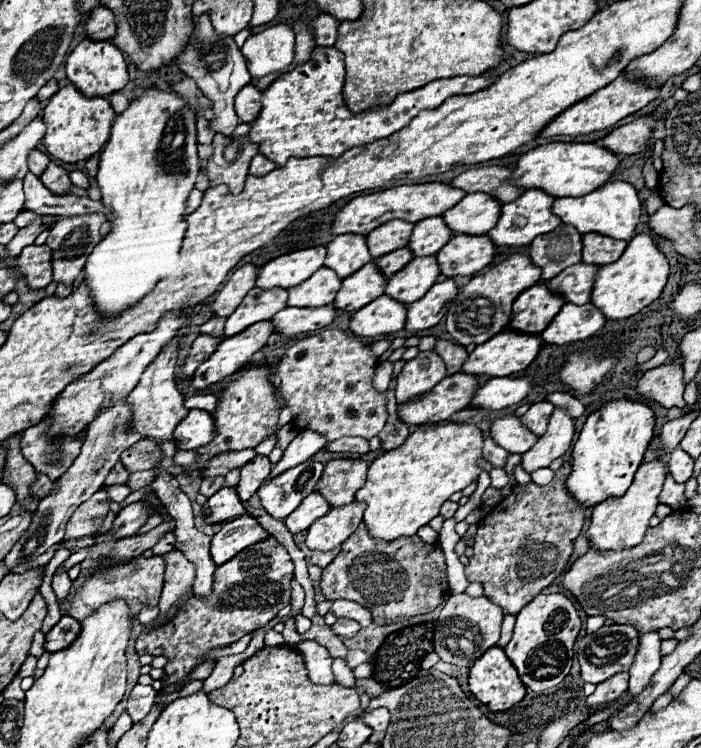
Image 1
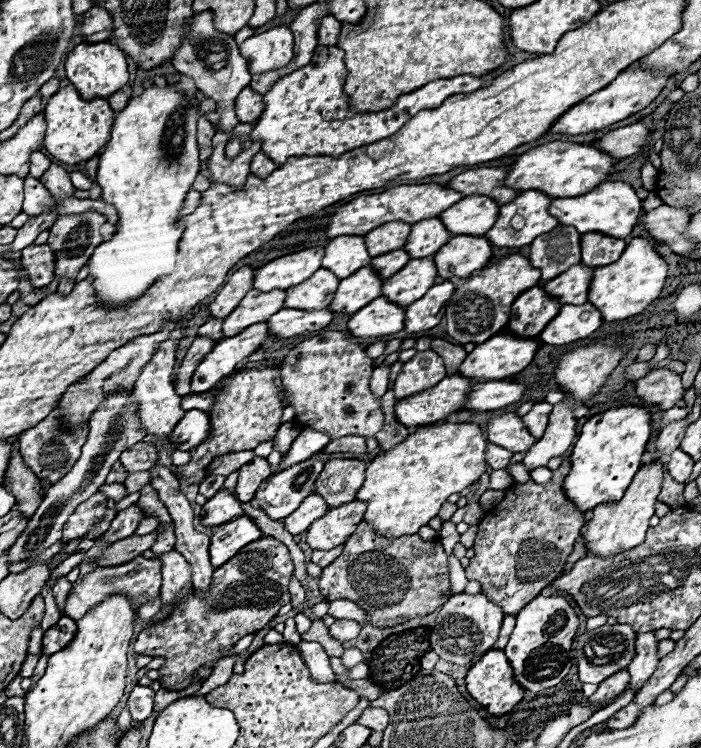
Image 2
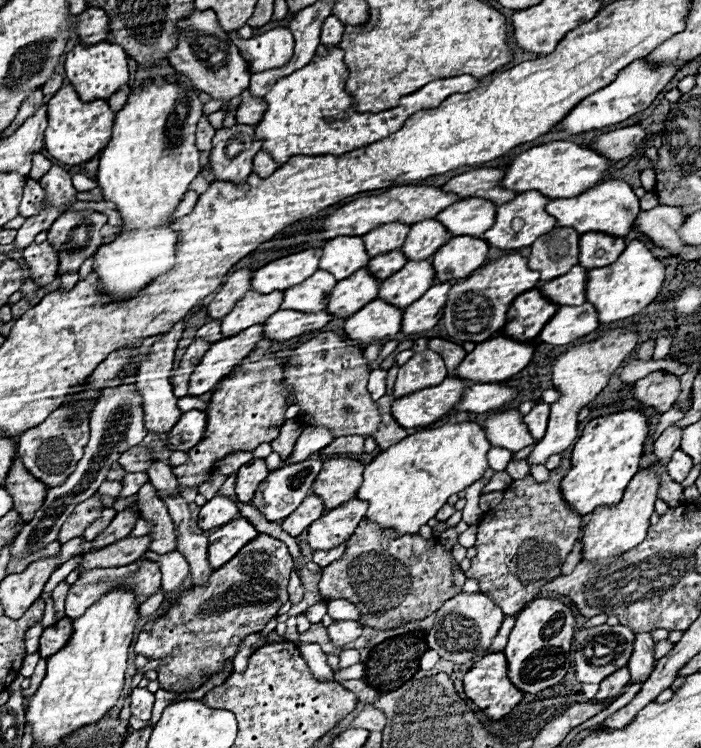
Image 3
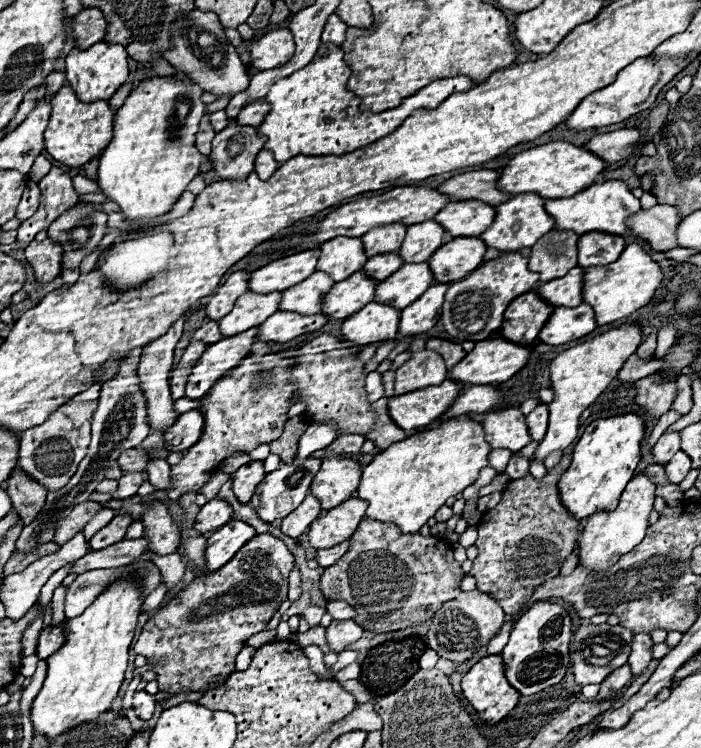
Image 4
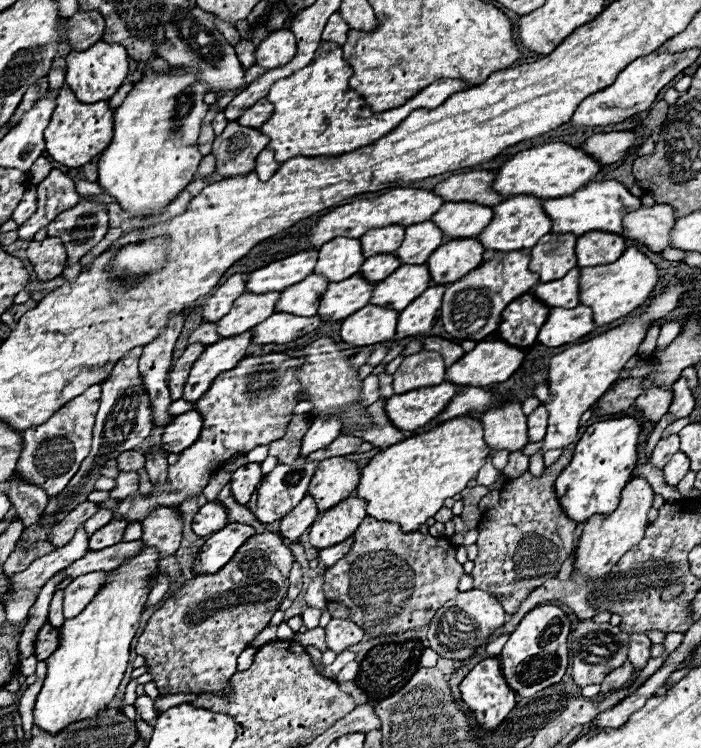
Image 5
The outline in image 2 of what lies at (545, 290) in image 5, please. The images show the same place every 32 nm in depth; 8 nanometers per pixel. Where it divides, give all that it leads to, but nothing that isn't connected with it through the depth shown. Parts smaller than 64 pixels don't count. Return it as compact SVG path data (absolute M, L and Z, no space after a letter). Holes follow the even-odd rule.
M576 264L570 270L566 270L564 274L548 280L544 284L544 288L550 296L558 298L562 304L580 306L580 304L588 302L588 290L590 290L592 274L594 274L594 268Z

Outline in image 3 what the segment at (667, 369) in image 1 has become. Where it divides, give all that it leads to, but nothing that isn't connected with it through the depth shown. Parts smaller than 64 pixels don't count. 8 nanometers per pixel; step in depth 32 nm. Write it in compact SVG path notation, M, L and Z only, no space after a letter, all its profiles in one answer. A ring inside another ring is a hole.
M656 370L634 384L636 400L646 406L654 408L658 414L670 410L678 396L680 396L680 378L666 370Z

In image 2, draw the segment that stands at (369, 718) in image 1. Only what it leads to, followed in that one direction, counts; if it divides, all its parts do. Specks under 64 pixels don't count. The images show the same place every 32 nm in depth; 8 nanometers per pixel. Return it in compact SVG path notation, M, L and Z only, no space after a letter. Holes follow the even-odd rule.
M366 708L356 722L368 726L374 732L384 732L384 728L388 726L388 712L384 708Z

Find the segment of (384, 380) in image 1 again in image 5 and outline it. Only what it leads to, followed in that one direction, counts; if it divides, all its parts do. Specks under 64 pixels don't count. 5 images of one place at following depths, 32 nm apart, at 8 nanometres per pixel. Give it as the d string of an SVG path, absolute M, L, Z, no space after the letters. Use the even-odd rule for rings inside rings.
M370 374L364 378L364 386L362 386L362 402L366 406L370 406L372 402L376 402L380 398L380 386L378 386L378 376Z

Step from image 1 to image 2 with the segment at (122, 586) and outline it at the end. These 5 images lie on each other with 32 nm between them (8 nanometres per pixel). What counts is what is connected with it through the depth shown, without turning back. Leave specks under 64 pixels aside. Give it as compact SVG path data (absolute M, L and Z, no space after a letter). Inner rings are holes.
M140 556L140 558L134 558L132 562L122 564L122 566L96 568L88 576L78 580L78 584L72 588L72 592L70 592L68 600L66 600L64 612L66 612L66 616L80 620L94 606L98 606L100 602L104 602L108 596L114 596L114 594L128 596L134 612L138 612L138 608L142 604L152 602L152 600L156 600L160 596L160 586L162 586L162 560L158 560L158 558L146 560L144 556Z

